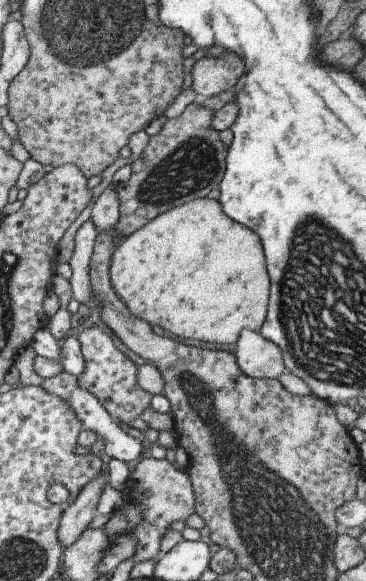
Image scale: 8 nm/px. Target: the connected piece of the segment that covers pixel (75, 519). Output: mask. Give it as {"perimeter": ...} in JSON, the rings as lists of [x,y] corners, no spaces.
{"perimeter":[[[109,473],[102,474],[90,481],[79,494],[79,497],[69,506],[66,506],[61,523],[58,527],[57,539],[67,549],[81,537],[91,520],[98,514],[97,503],[101,489],[108,482]]]}

